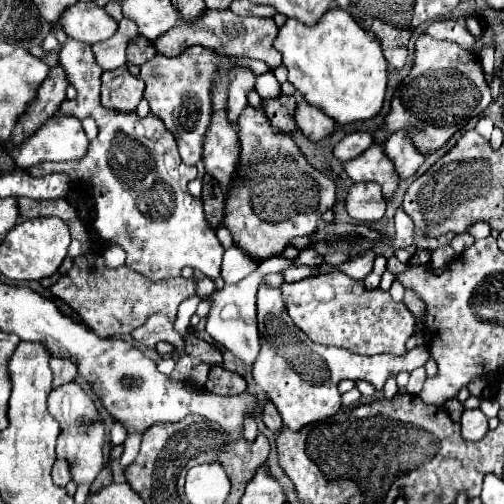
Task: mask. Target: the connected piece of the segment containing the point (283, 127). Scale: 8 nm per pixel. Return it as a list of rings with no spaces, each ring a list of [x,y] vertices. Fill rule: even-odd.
[[[281,95],[279,99],[271,99],[271,101],[263,101],[265,105],[265,113],[273,125],[275,131],[281,133],[293,133],[297,129],[295,125],[295,103],[297,99],[291,95]]]

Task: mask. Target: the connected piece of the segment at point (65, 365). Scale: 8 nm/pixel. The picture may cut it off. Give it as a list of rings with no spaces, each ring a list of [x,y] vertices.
[[[51,357],[51,369],[53,369],[53,387],[69,383],[77,377],[77,365],[71,359]]]

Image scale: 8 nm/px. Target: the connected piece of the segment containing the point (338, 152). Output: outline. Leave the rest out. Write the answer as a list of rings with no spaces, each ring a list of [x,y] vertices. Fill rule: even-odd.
[[[361,131],[361,133],[351,133],[351,135],[347,135],[347,137],[343,137],[337,145],[335,145],[335,157],[339,159],[339,161],[351,161],[351,159],[355,159],[355,157],[359,157],[359,153],[363,153],[365,149],[369,149],[373,145],[373,137],[369,135],[369,133],[365,133],[365,131]]]

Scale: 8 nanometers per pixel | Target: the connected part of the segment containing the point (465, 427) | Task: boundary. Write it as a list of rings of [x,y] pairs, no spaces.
[[[465,409],[461,417],[461,435],[467,441],[481,441],[489,431],[487,417],[481,409]]]

